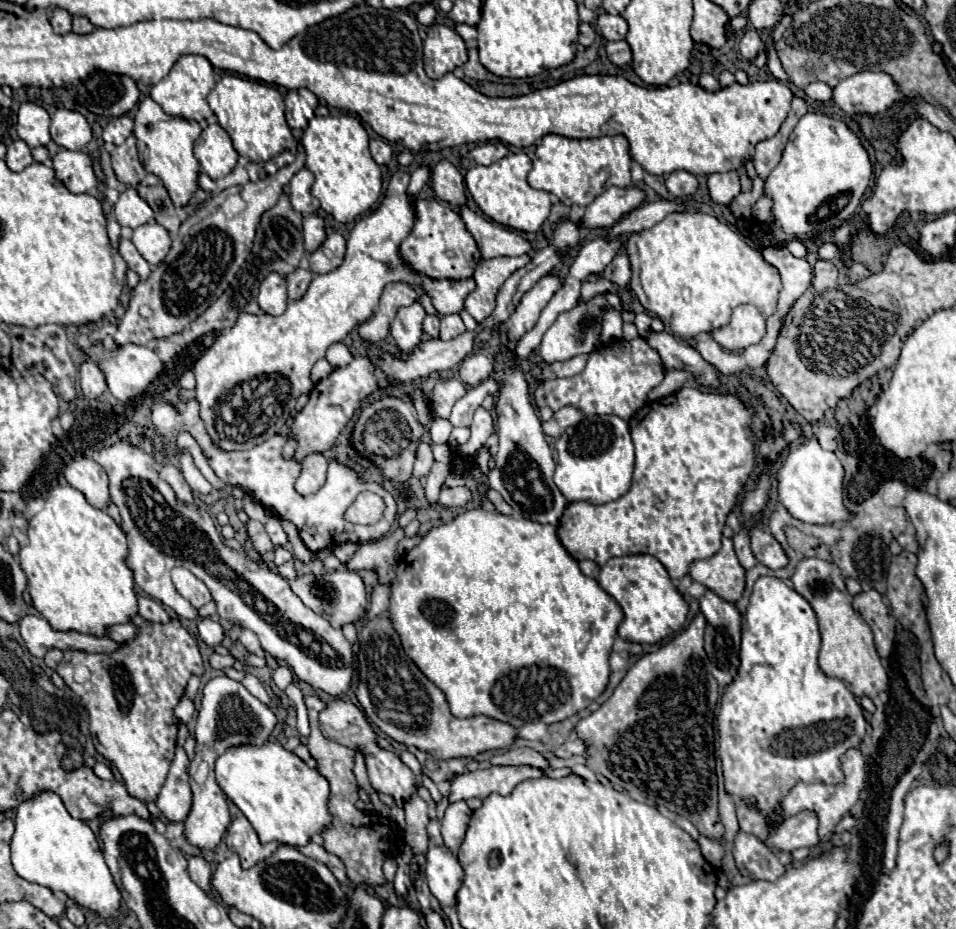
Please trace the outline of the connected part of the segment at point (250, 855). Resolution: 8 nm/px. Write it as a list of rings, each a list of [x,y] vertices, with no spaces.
[[[242,814],[228,826],[226,844],[228,844],[228,848],[232,852],[236,852],[240,856],[244,868],[252,868],[256,862],[268,858],[276,850],[276,846],[278,846],[276,842],[262,844],[258,840],[256,830],[248,822],[248,818],[242,816]]]

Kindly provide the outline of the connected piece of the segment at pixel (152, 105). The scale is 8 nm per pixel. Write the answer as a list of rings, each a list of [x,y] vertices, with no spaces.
[[[150,96],[138,104],[138,112],[134,116],[134,136],[138,140],[140,162],[148,174],[160,178],[176,208],[184,208],[198,190],[198,176],[202,168],[194,156],[194,140],[200,136],[200,132],[202,128],[196,120],[166,114]]]

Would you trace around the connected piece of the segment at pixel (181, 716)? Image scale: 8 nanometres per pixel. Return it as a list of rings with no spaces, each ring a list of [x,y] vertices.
[[[178,704],[176,708],[174,708],[174,714],[176,714],[176,718],[182,722],[182,724],[188,724],[192,718],[194,718],[194,704]]]

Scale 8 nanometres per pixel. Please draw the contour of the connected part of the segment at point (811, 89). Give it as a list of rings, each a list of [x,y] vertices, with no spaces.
[[[812,82],[804,88],[806,96],[810,96],[812,100],[818,100],[818,102],[826,102],[832,98],[832,88],[824,82]]]

